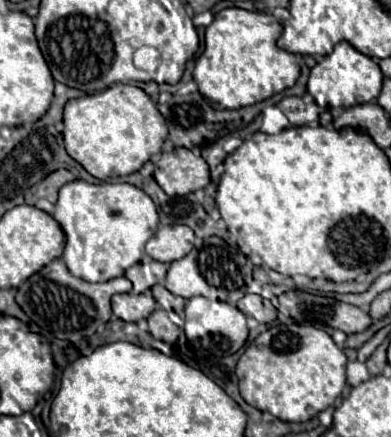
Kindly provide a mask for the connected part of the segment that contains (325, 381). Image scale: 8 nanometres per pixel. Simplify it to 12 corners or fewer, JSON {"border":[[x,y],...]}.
{"border":[[273,325],[239,357],[239,391],[281,421],[343,393],[324,328]]}

